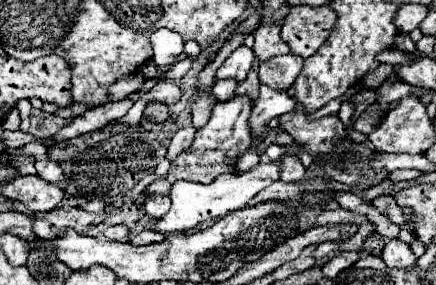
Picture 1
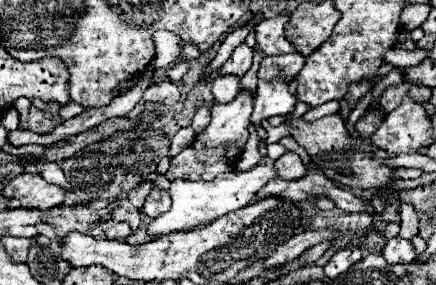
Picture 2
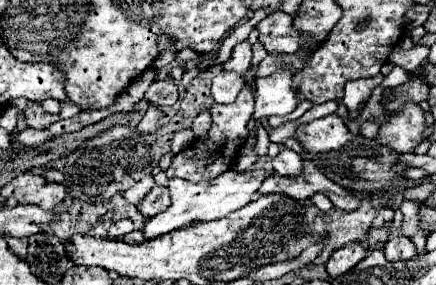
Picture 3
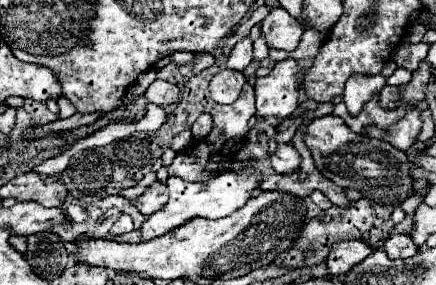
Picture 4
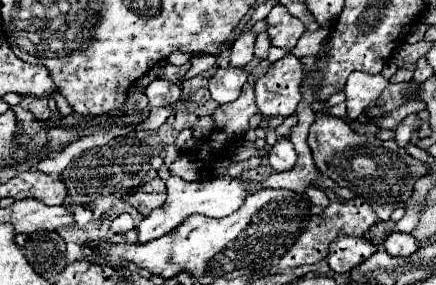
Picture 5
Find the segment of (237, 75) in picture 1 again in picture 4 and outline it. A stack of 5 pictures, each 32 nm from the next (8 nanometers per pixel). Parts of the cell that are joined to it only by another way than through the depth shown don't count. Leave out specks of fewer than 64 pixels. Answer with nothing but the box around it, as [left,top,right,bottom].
[226,38,252,72]

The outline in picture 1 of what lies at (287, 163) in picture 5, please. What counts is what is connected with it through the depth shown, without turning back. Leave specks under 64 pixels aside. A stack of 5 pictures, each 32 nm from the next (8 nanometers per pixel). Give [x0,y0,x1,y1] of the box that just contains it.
[280,156,306,182]

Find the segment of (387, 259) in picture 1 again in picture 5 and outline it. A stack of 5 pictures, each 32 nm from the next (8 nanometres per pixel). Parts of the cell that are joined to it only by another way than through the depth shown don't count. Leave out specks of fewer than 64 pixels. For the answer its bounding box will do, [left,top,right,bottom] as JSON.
[384,232,420,258]

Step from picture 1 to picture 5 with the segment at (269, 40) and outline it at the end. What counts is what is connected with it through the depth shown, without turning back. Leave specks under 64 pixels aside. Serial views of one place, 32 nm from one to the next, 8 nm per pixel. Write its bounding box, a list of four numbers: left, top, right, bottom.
[266,4,304,50]

